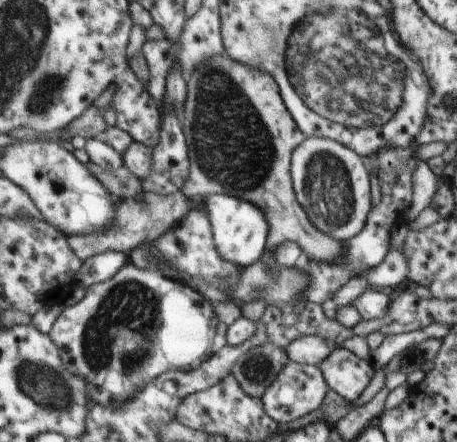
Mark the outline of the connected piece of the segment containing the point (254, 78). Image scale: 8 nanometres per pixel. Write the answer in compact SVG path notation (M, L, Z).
M223 54L212 57L189 73L186 86L182 130L189 152L190 174L181 192L195 202L209 194L225 194L255 204L264 213L269 228L266 248L259 260L270 268L279 266L274 260L272 249L287 241L299 245L303 258L311 262L333 264L344 253L344 247L339 240L317 229L297 201L292 186L291 154L307 136L289 113L273 76L262 71L253 71Z

